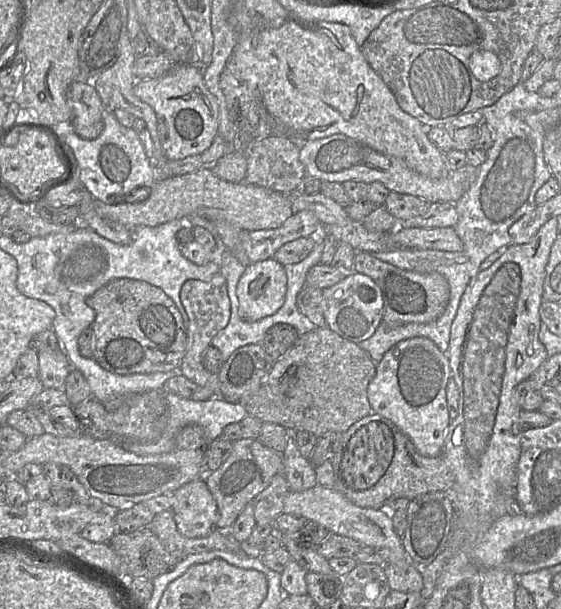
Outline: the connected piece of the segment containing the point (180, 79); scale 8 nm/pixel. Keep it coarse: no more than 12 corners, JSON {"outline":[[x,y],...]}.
{"outline":[[203,68],[137,79],[168,160],[200,155],[219,106]]}

